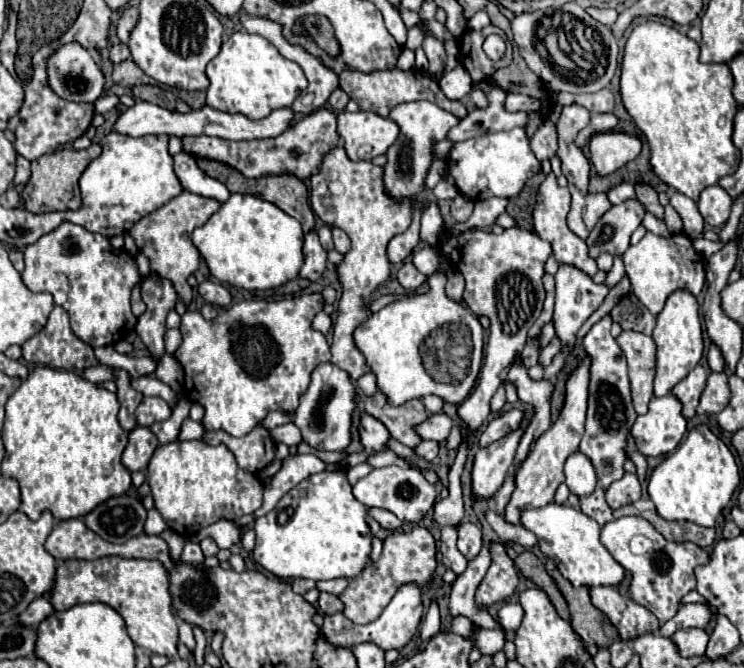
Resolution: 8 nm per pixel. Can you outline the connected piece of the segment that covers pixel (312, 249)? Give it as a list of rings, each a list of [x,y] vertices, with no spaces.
[[[315,230],[309,232],[309,234],[305,234],[303,254],[305,254],[305,264],[303,264],[301,272],[299,272],[299,276],[313,282],[313,280],[317,280],[323,274],[325,262],[327,262],[327,252],[319,244],[319,238],[317,238]]]

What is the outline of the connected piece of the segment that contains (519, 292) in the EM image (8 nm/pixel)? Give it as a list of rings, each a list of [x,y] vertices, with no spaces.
[[[473,228],[453,236],[453,240],[457,240],[459,246],[459,272],[467,282],[463,300],[477,316],[487,316],[491,322],[485,360],[479,374],[481,378],[469,398],[465,398],[465,402],[459,406],[459,418],[465,422],[467,430],[473,432],[487,420],[493,394],[505,382],[509,366],[525,346],[529,328],[543,310],[545,288],[541,278],[545,274],[545,260],[553,250],[549,242],[521,228],[507,228],[503,234]]]

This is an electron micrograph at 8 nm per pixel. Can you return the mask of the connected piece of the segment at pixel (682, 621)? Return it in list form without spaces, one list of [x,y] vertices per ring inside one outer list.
[[[683,604],[677,610],[677,614],[661,626],[659,634],[671,638],[679,628],[705,628],[709,620],[711,620],[711,612],[705,604]]]

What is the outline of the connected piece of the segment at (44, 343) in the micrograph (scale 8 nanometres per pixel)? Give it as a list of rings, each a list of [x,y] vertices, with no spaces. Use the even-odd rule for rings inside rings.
[[[55,306],[49,314],[49,320],[45,324],[45,328],[41,332],[37,332],[33,338],[29,338],[23,346],[23,360],[31,366],[51,366],[51,368],[59,368],[59,370],[73,370],[73,372],[81,372],[89,366],[97,366],[97,358],[93,354],[93,348],[85,342],[81,342],[73,330],[69,328],[69,314],[61,308]]]

